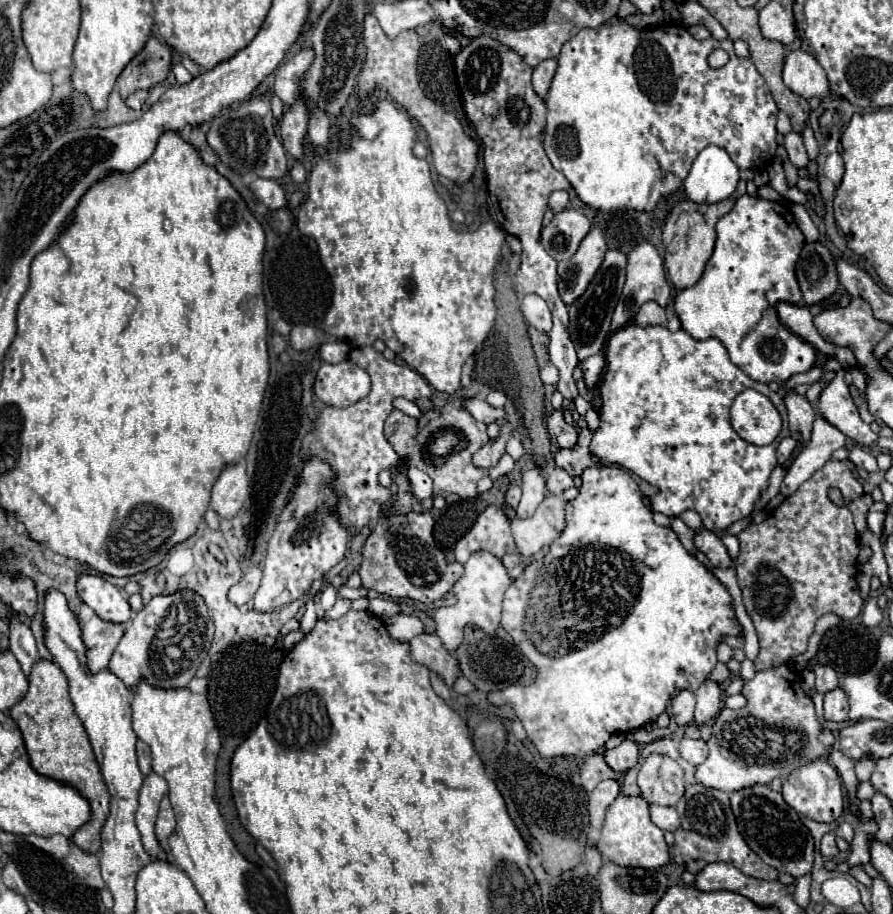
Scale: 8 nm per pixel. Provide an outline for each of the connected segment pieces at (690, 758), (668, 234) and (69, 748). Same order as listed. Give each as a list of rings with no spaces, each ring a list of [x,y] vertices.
[[[681,738],[681,742],[679,742],[679,752],[681,752],[681,756],[683,756],[689,764],[697,766],[697,764],[701,764],[701,762],[707,758],[707,744],[705,744],[703,740]]]
[[[740,181],[732,198],[727,198],[723,202],[697,204],[697,202],[691,202],[691,200],[681,200],[671,210],[671,214],[669,214],[669,218],[665,220],[665,226],[663,226],[663,244],[665,244],[665,268],[667,268],[667,274],[669,274],[669,278],[671,278],[671,282],[677,290],[689,288],[701,278],[703,268],[705,268],[705,264],[711,258],[713,248],[715,248],[715,238],[717,238],[715,224],[717,224],[717,220],[721,216],[725,216],[733,208],[735,200],[745,193],[746,182]]]
[[[51,660],[35,662],[35,666],[31,668],[31,674],[29,674],[27,694],[21,702],[17,702],[9,710],[9,714],[17,722],[21,734],[23,734],[33,770],[43,774],[43,776],[55,778],[59,782],[71,784],[89,800],[93,816],[87,824],[83,824],[73,834],[73,842],[79,848],[83,848],[85,852],[97,852],[97,848],[101,846],[99,832],[101,832],[101,826],[109,814],[109,792],[107,792],[107,786],[103,782],[99,764],[95,762],[87,732],[85,732],[85,728],[83,728],[83,724],[81,724],[79,716],[75,714],[75,708],[71,704],[67,678],[61,672],[61,668]]]

